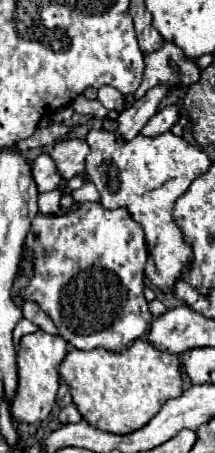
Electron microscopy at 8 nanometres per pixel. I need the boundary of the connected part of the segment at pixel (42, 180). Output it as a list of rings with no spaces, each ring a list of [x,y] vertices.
[[[40,154],[32,162],[32,176],[34,176],[34,182],[38,186],[38,192],[48,192],[48,190],[58,188],[60,180],[62,180],[58,170],[56,170],[54,160],[48,154]]]

